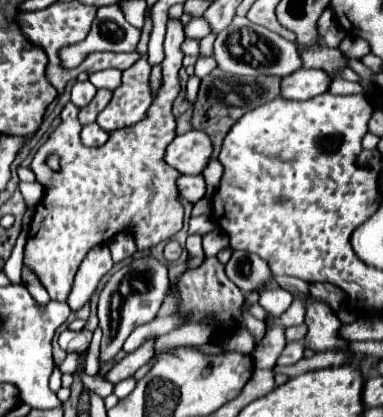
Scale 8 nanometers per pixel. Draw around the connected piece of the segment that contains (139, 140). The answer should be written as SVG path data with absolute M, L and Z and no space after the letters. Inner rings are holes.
M169 19L165 35L163 85L157 99L149 107L147 119L133 127L113 131L109 141L101 147L85 147L79 137L79 107L67 103L59 115L61 125L49 135L49 141L45 141L33 157L31 169L37 175L37 183L45 187L45 195L35 207L35 215L31 219L23 265L37 275L53 301L65 301L69 297L77 267L97 245L95 231L101 231L101 245L109 243L119 233L129 233L135 239L137 251L147 251L169 241L183 227L183 205L179 203L177 189L177 179L181 173L169 167L163 159L165 147L177 137L171 105L181 93L177 71L183 61L183 39L181 19ZM49 153L57 153L61 157L59 171L45 165L45 157Z

